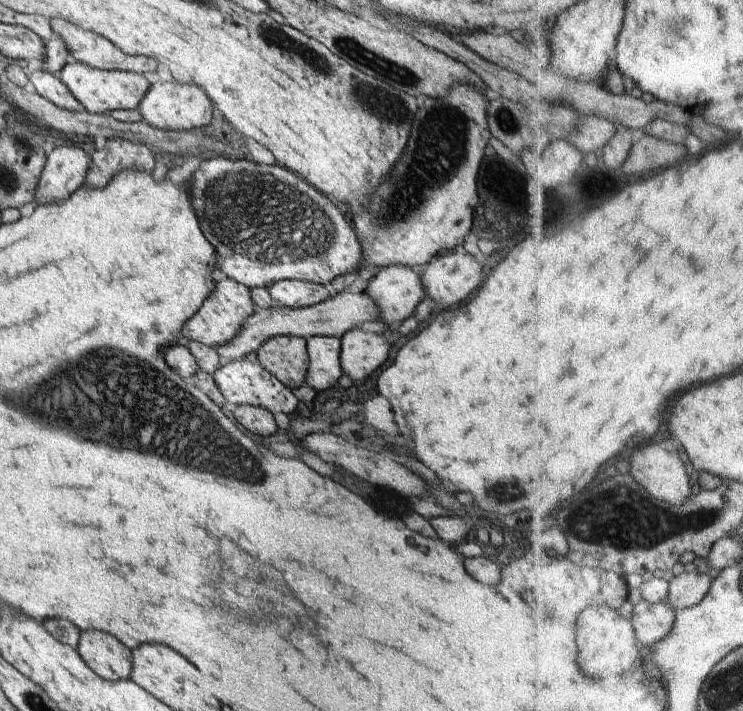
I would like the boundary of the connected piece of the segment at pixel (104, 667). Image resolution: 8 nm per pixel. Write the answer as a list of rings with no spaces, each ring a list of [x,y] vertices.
[[[86,630],[79,636],[76,650],[100,678],[128,679],[132,668],[132,651],[114,636],[100,630]]]

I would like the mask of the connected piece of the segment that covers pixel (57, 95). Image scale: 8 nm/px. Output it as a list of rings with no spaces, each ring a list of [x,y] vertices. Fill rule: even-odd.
[[[37,70],[29,76],[37,93],[46,100],[53,102],[58,108],[78,112],[78,99],[68,90],[68,87],[52,73]]]

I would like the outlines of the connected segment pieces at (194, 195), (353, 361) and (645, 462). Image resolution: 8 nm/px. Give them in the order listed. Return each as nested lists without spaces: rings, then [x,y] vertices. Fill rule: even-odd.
[[[212,157],[204,160],[190,180],[190,198],[200,228],[218,254],[216,268],[229,279],[251,288],[270,288],[281,280],[300,279],[328,286],[336,277],[359,270],[363,250],[355,230],[342,218],[338,208],[316,188],[282,166],[256,163],[251,158]],[[242,196],[246,208],[246,254],[242,258]]]
[[[350,330],[341,336],[340,364],[343,374],[353,382],[364,382],[388,361],[390,345],[395,337],[389,334]]]
[[[678,442],[651,443],[650,446],[642,448],[636,452],[632,460],[632,475],[641,482],[642,487],[646,487],[656,499],[668,501],[674,505],[681,505],[688,501],[694,492],[692,486],[692,476],[688,472],[688,464],[682,460],[682,452]]]

